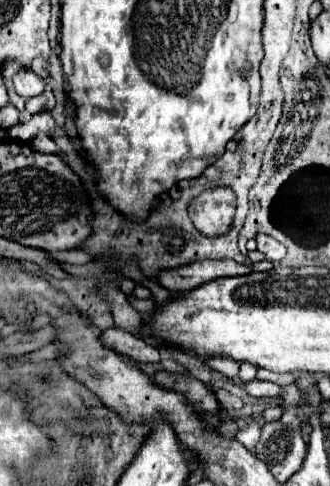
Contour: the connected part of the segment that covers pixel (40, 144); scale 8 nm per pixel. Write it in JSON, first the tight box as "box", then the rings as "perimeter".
{"box":[28,133,55,153],"perimeter":[[[37,133],[32,138],[34,139],[28,141],[31,148],[41,152],[55,153],[55,143],[47,134]]]}

